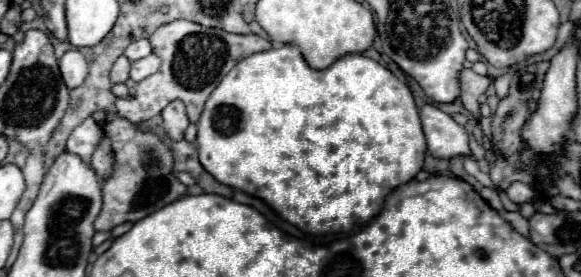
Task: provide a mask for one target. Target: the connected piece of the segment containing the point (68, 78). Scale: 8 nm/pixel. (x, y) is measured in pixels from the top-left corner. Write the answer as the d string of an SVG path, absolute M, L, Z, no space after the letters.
M70 50L60 58L60 72L68 88L80 86L88 75L88 62L78 50Z

